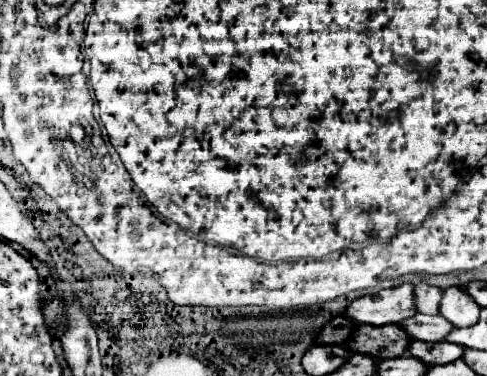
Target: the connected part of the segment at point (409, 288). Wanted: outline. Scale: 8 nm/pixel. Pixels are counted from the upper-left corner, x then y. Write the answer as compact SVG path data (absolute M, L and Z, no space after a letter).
M403 283L393 289L383 289L375 295L359 297L345 309L345 315L357 323L369 323L377 327L387 323L399 323L407 317L413 317L415 315L413 285Z

